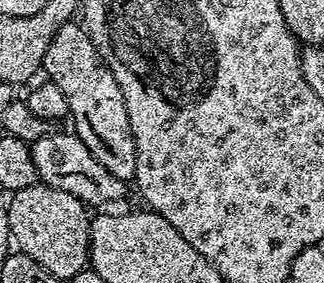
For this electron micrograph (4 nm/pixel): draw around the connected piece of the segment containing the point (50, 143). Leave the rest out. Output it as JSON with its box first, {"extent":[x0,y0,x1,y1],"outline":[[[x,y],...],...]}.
{"extent":[30,132,128,208],"outline":[[[51,132],[38,138],[31,145],[30,159],[34,162],[41,185],[60,188],[60,192],[72,192],[72,196],[76,196],[90,208],[105,207],[102,206],[105,202],[118,202],[128,189],[127,183],[112,176],[112,172],[108,172],[108,168],[104,168],[104,164],[100,164],[100,160],[96,160],[96,156],[88,152],[88,148],[84,148],[84,140],[80,140],[73,132]]]}

